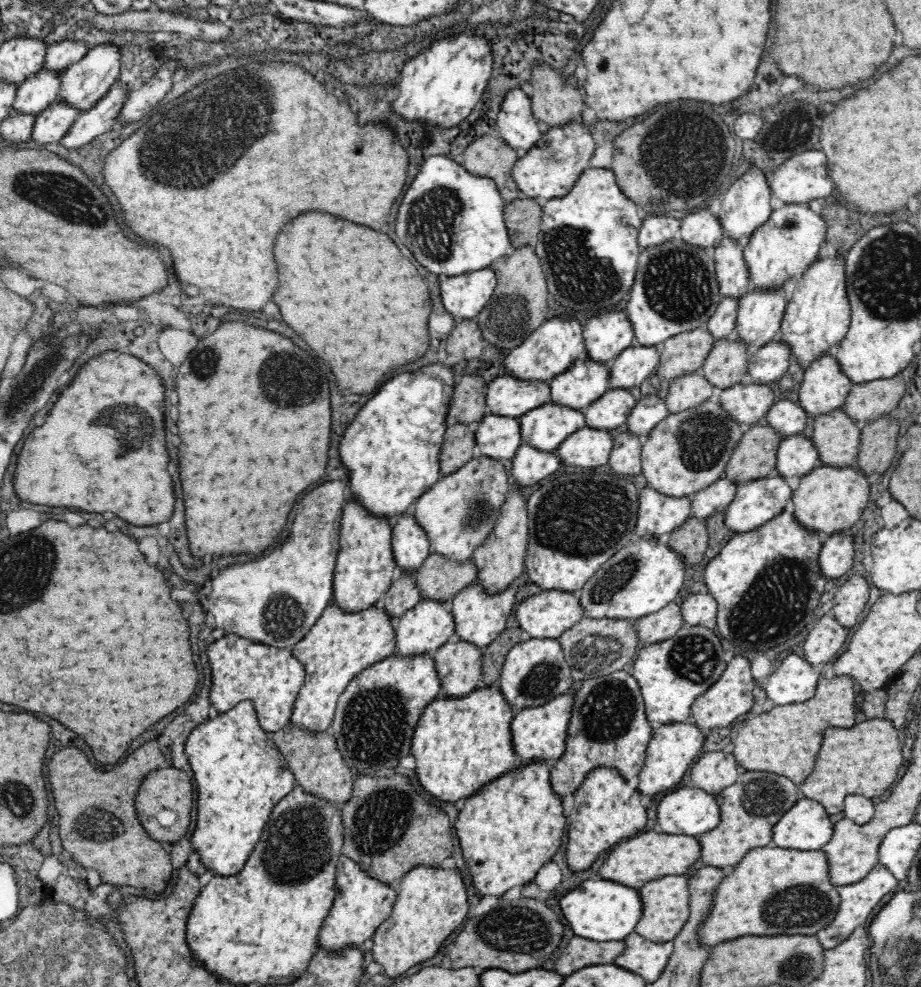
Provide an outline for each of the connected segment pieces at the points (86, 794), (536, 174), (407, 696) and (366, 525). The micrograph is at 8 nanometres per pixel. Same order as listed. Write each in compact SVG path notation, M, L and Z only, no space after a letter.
M144 744L142 748L132 752L120 766L112 767L110 771L98 771L90 765L86 756L78 748L64 748L56 752L48 764L52 794L56 799L55 807L60 814L59 832L62 846L78 864L94 870L102 883L117 887L150 888L152 892L157 893L164 890L172 878L172 863L169 854L160 842L150 837L145 828L142 828L134 812L134 798L122 798L122 796L136 796L144 777L150 771L164 766L162 756L158 758L158 754L160 754L158 750L146 748Z
M580 120L564 124L560 128L549 128L534 148L520 154L512 168L512 177L516 186L527 198L560 198L566 196L580 176L589 168L589 160L594 154L596 143L594 134L588 133Z
M395 652L394 655L378 660L376 664L370 664L368 668L358 672L340 694L330 728L344 762L361 775L379 776L385 770L393 772L399 764L399 758L410 752L411 738L424 708L441 693L440 679L433 656L430 655L402 656Z
M348 502L344 506L342 528L340 528L340 552L338 552L338 560L336 560L336 572L334 572L333 604L338 604L344 612L360 612L360 610L368 610L370 606L377 604L397 575L391 545L392 536L393 529L390 527L388 519L374 517L374 514L368 513L356 502Z

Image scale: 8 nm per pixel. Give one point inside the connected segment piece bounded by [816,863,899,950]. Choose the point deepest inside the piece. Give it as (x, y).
(857, 901)

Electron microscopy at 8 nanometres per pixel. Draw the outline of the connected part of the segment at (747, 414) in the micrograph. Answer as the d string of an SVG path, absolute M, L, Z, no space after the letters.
M746 380L717 391L715 399L728 415L747 429L761 423L775 403L776 396L770 384L754 384Z

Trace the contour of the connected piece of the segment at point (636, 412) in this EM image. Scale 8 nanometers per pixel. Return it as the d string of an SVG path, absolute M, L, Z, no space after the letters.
M656 395L642 396L627 418L628 430L641 440L645 440L648 432L652 432L652 428L668 415L665 399L660 399Z

